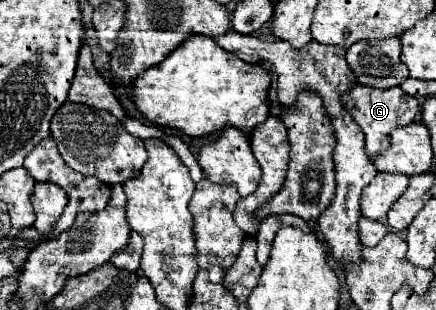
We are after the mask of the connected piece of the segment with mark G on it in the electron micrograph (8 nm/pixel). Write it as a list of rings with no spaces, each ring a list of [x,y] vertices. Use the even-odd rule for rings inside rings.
[[[358,84],[352,90],[348,90],[348,94],[342,94],[342,104],[352,114],[352,118],[362,128],[362,132],[366,134],[366,154],[370,158],[390,146],[390,132],[394,128],[414,122],[414,118],[418,114],[418,100],[414,96],[406,94],[402,88],[376,90],[376,88]]]

